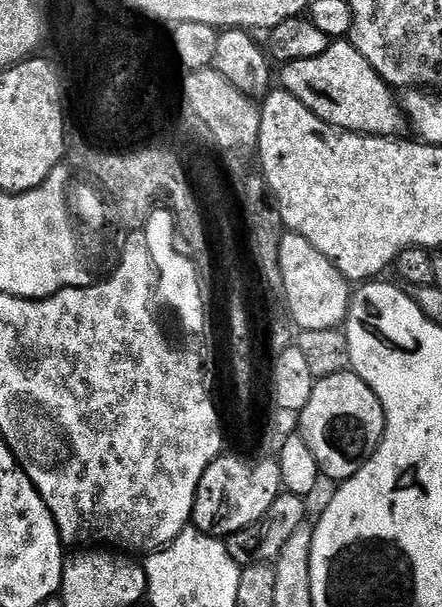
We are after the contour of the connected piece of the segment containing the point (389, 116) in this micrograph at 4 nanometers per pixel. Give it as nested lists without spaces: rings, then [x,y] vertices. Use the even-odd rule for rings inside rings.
[[[334,40],[323,55],[290,61],[281,73],[280,88],[295,95],[309,110],[328,125],[351,133],[368,133],[370,137],[393,137],[401,129],[403,109],[393,98],[394,90],[359,55],[348,40]]]

